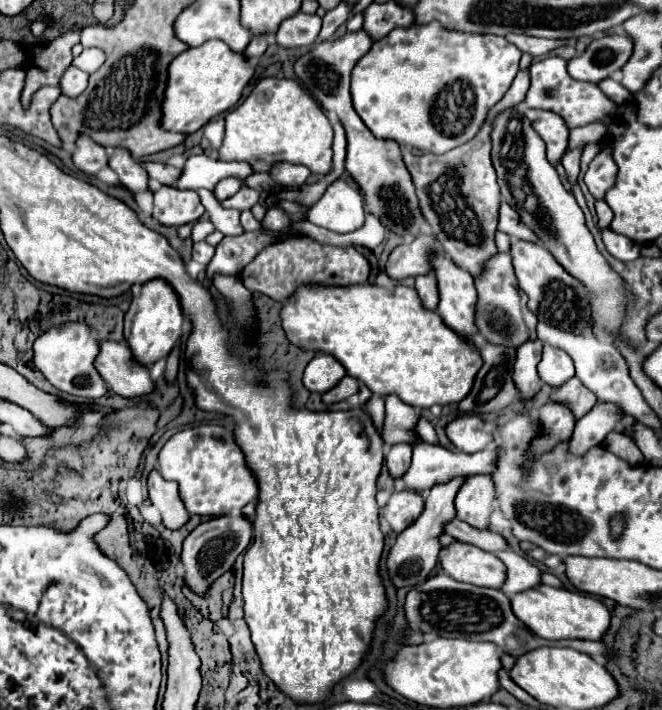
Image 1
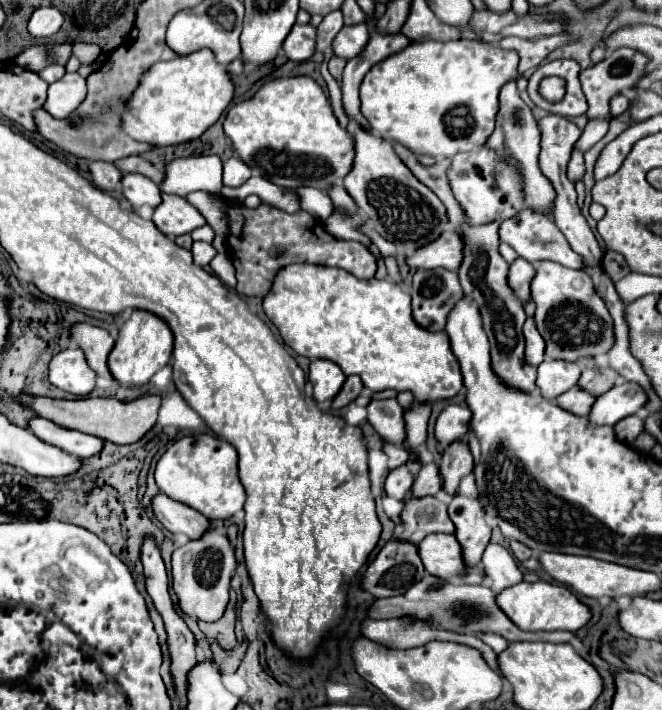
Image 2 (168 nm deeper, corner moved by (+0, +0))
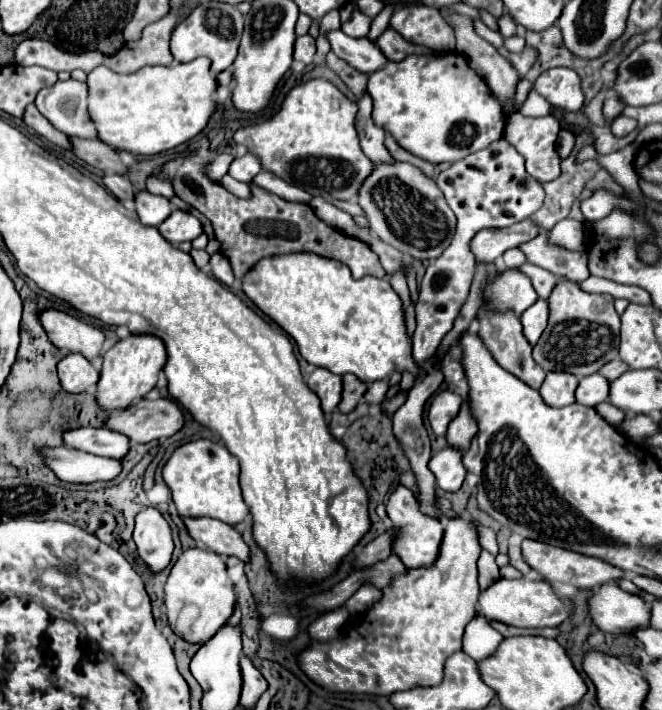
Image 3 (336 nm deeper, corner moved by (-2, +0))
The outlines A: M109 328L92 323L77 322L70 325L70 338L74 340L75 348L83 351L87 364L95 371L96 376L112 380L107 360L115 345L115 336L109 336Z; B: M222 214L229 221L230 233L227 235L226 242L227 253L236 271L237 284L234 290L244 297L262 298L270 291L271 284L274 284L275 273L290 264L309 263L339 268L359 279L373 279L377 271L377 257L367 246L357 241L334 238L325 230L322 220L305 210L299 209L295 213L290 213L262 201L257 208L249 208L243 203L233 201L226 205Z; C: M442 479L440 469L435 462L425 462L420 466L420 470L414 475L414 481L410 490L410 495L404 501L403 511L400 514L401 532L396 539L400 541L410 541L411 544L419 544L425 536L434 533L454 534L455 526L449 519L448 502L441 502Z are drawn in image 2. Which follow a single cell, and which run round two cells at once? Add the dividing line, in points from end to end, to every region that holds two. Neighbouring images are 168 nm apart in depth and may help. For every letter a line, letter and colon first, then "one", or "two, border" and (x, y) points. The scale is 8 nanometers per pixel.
A: one
B: one
C: two, border (410, 495), (425, 495), (440, 496)

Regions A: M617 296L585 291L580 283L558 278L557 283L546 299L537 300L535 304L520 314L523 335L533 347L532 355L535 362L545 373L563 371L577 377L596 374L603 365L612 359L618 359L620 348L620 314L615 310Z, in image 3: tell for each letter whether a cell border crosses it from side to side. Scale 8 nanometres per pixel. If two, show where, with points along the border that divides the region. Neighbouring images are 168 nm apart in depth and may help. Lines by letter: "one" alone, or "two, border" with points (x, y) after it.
A: two, border (546, 299), (545, 303), (548, 308), (547, 321), (533, 347)

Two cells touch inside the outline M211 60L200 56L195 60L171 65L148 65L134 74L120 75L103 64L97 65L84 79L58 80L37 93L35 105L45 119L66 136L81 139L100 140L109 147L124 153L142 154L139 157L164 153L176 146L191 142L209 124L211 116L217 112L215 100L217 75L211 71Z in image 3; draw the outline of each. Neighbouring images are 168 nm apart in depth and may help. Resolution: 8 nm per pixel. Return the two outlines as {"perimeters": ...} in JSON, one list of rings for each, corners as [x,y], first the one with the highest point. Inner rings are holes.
{"perimeters":[[[[200,56],[195,60],[171,65],[148,65],[134,74],[120,75],[103,64],[97,65],[84,79],[89,89],[89,115],[97,127],[97,133],[109,147],[124,153],[142,154],[139,157],[164,153],[176,146],[191,142],[209,124],[211,116],[217,112],[215,100],[217,75],[211,71],[211,60]]],[[[85,79],[58,80],[37,93],[35,105],[45,119],[66,136],[100,140],[89,115],[89,89]]]]}

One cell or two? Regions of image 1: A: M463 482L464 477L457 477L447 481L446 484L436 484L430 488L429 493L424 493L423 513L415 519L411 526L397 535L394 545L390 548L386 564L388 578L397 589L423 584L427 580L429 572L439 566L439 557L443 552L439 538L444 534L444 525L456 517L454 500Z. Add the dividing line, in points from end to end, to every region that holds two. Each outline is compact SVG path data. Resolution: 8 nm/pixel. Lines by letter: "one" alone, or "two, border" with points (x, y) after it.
A: one

